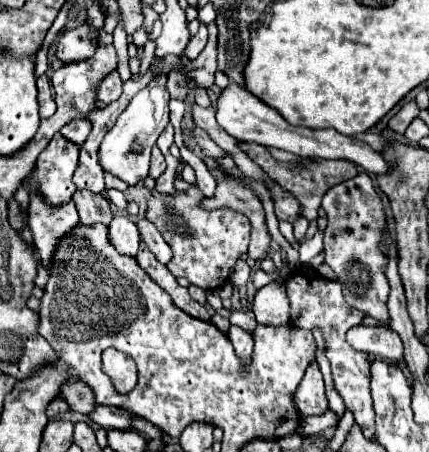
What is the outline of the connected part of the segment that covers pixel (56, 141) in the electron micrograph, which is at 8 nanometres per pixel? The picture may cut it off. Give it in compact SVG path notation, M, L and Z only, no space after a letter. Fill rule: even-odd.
M52 137L48 147L40 153L36 167L32 171L32 183L22 183L32 189L40 189L44 193L44 201L50 205L66 205L76 191L76 185L72 181L72 173L76 171L76 157L78 157L78 145L72 145L72 141L66 141L66 137Z

